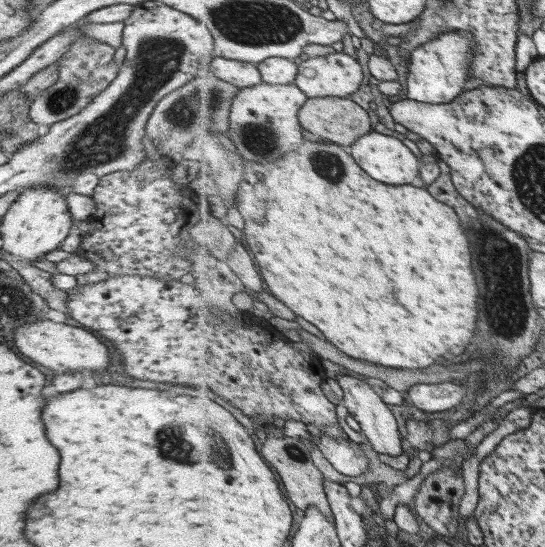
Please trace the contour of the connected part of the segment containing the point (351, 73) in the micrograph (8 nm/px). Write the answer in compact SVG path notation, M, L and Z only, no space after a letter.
M333 52L329 56L309 57L298 65L295 84L308 98L355 94L363 82L363 68L349 54Z

